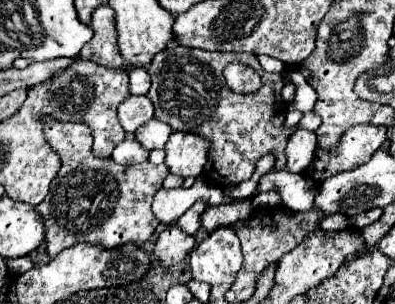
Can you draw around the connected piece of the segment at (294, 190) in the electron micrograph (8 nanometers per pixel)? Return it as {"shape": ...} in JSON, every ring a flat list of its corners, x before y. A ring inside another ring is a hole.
{"shape":[[287,169,285,171,269,171,261,177,257,195,275,191,275,189,285,207,289,207,293,211,313,209,313,195,315,195,313,189,317,189,317,187,307,175,291,173]]}

